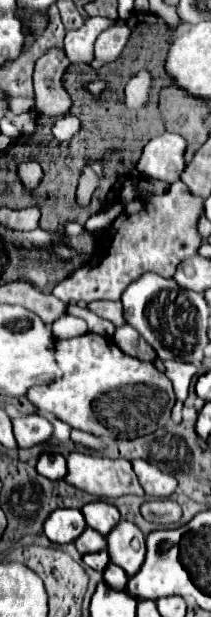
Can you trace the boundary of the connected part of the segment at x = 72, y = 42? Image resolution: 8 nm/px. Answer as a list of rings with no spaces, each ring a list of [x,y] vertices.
[[[95,16],[95,18],[89,18],[83,28],[67,32],[67,36],[65,36],[67,58],[73,64],[77,64],[77,62],[91,64],[91,60],[93,60],[93,44],[95,44],[97,36],[103,30],[107,30],[109,26],[115,26],[117,22],[121,22],[121,20],[109,20],[109,18]]]

